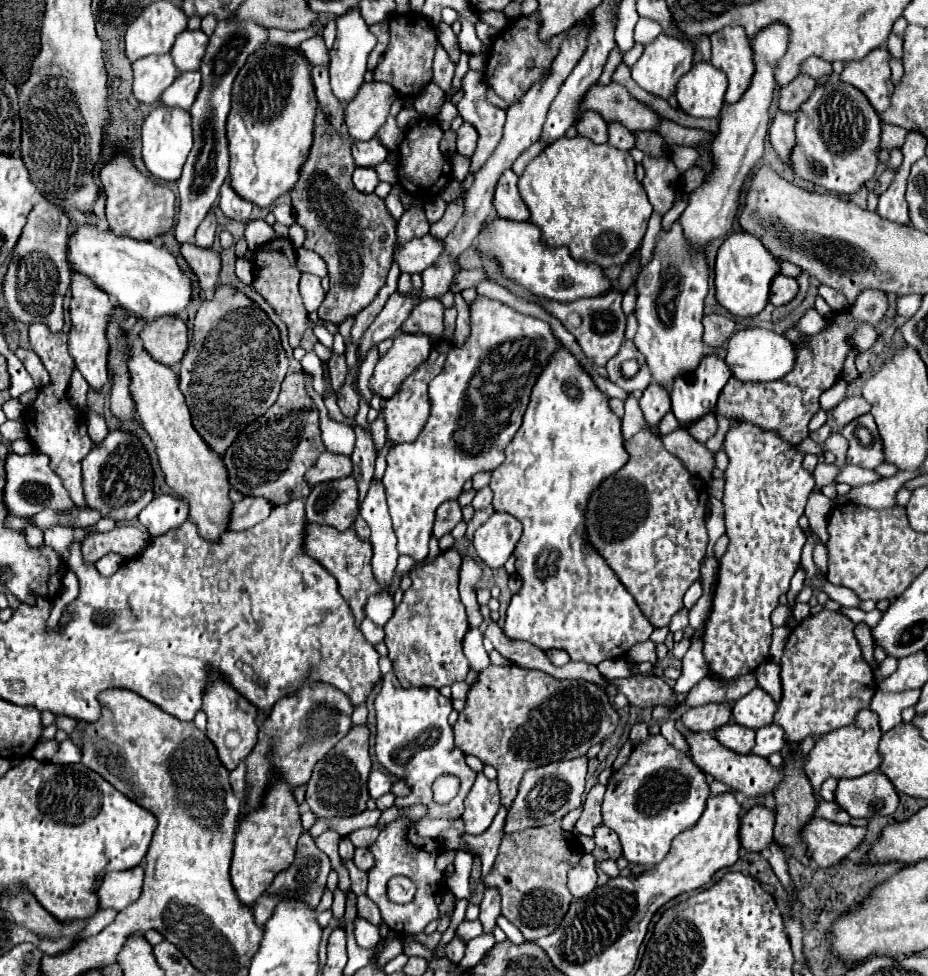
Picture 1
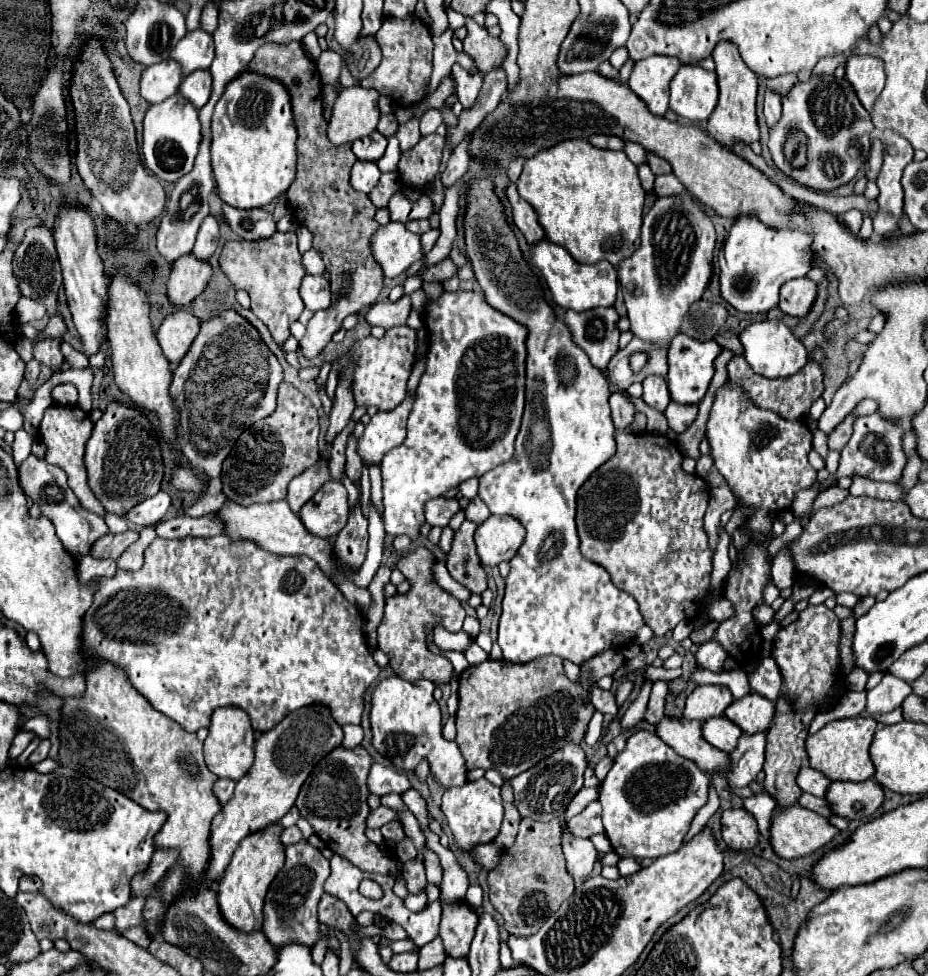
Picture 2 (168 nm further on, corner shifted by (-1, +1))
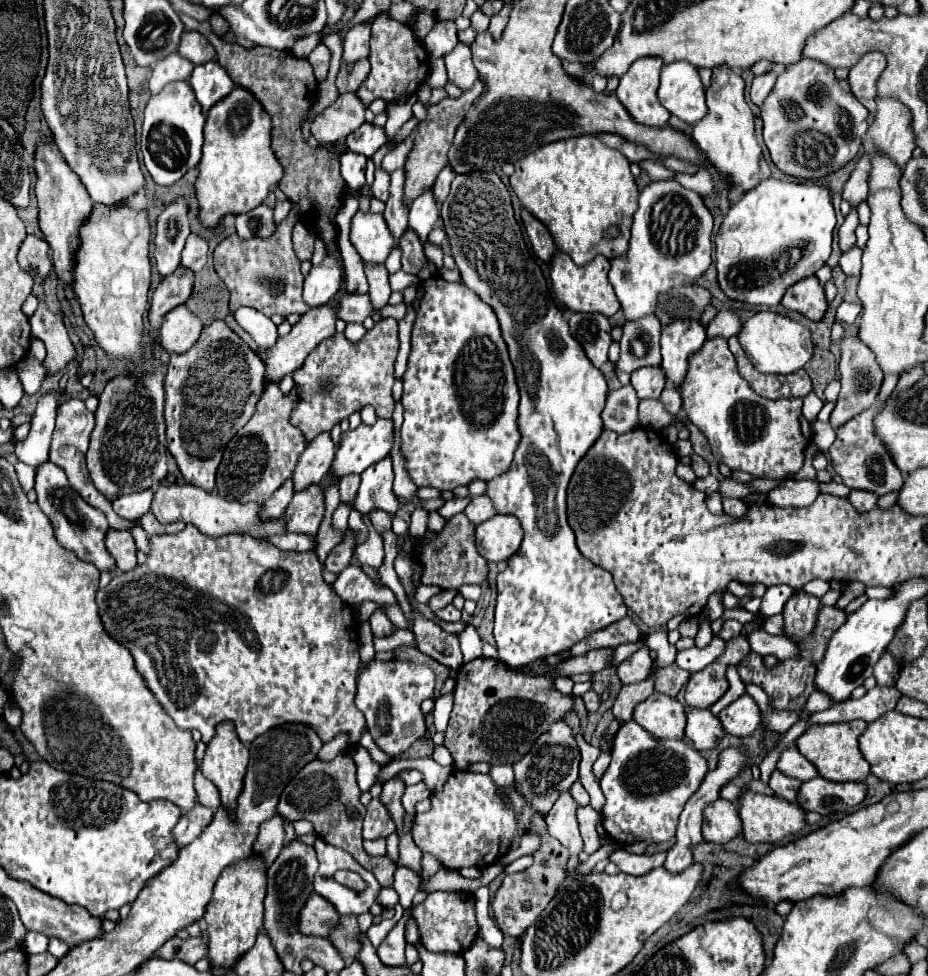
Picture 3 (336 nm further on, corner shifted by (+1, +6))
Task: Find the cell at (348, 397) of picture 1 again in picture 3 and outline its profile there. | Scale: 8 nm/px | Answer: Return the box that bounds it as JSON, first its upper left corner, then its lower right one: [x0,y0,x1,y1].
[293,432,335,490]

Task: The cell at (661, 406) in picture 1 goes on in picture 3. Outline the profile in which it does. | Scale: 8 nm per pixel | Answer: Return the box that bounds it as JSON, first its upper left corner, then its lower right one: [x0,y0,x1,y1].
[631,368,665,400]

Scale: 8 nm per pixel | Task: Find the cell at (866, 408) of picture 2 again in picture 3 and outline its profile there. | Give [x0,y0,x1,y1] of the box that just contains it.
[877,374,899,402]

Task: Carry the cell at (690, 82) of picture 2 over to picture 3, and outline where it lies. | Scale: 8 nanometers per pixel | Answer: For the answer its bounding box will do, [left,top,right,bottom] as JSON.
[657,62,707,126]

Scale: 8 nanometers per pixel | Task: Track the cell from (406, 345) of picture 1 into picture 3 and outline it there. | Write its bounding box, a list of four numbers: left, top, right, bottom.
[291,318,399,440]

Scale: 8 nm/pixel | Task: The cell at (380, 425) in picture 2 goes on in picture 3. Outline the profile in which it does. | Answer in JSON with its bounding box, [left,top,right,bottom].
[331,418,395,478]

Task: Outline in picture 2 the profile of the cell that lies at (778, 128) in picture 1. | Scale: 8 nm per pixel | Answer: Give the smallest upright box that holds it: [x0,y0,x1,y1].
[763,91,781,127]

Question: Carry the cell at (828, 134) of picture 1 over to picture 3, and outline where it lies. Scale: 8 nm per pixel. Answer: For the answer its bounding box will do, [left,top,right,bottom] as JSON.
[761,58,869,180]

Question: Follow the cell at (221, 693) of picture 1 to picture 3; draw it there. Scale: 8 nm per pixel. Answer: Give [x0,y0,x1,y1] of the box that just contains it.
[201,722,249,810]

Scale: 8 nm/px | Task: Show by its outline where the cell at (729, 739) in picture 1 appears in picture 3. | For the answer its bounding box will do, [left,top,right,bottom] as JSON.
[685,710,725,750]

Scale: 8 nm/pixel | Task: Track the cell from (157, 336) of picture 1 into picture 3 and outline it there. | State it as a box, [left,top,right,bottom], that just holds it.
[159,304,203,354]

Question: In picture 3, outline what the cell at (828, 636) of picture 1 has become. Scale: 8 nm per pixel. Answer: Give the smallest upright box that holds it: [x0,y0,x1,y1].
[783,590,821,642]

